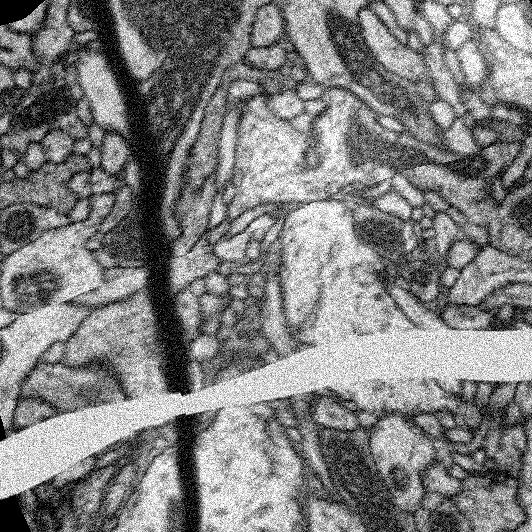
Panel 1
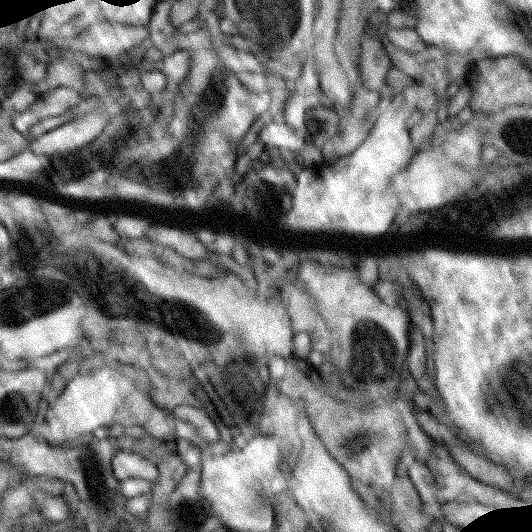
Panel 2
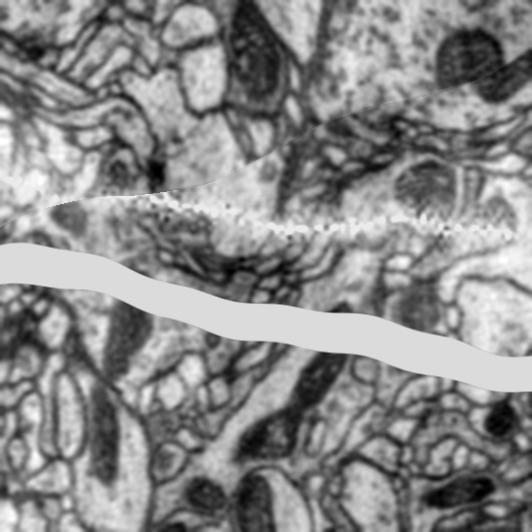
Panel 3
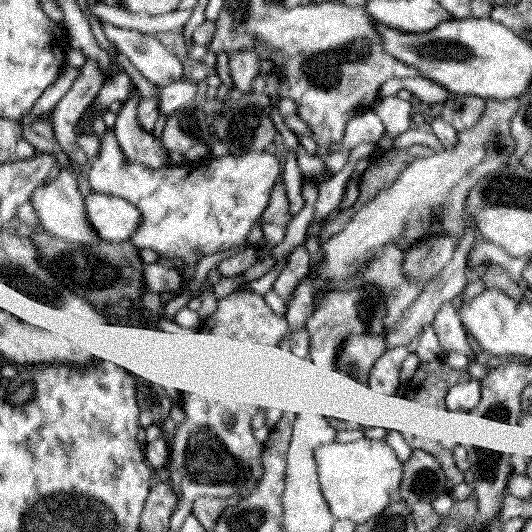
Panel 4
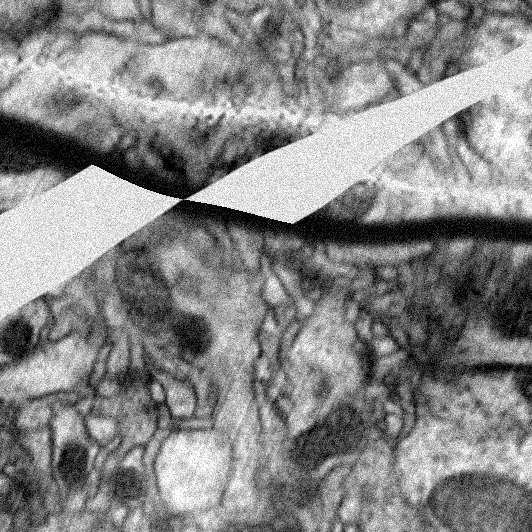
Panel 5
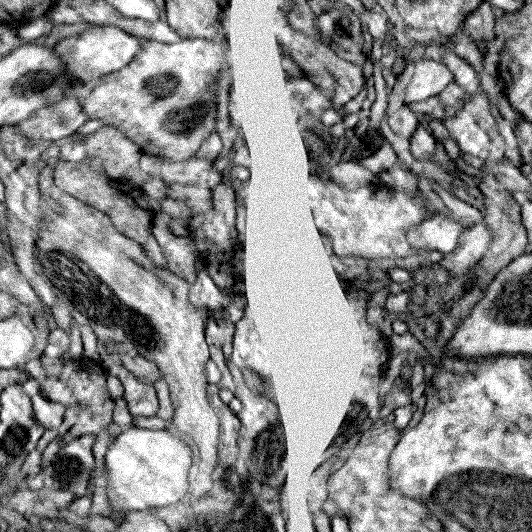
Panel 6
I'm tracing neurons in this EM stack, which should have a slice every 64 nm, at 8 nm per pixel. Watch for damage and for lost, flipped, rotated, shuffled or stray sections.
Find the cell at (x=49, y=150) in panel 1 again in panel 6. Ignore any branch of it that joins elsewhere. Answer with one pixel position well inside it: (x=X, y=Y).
(x=50, y=415)

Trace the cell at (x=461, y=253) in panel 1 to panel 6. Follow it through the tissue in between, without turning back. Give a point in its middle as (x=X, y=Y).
(x=430, y=79)

